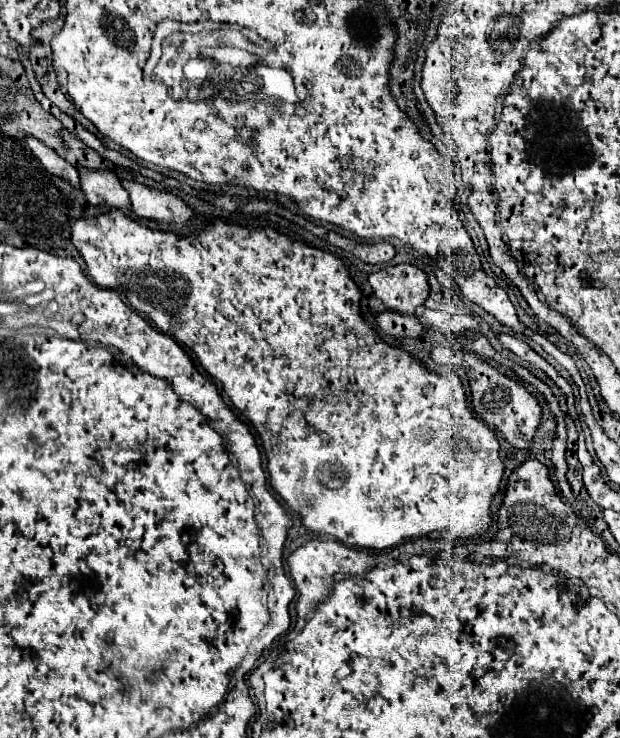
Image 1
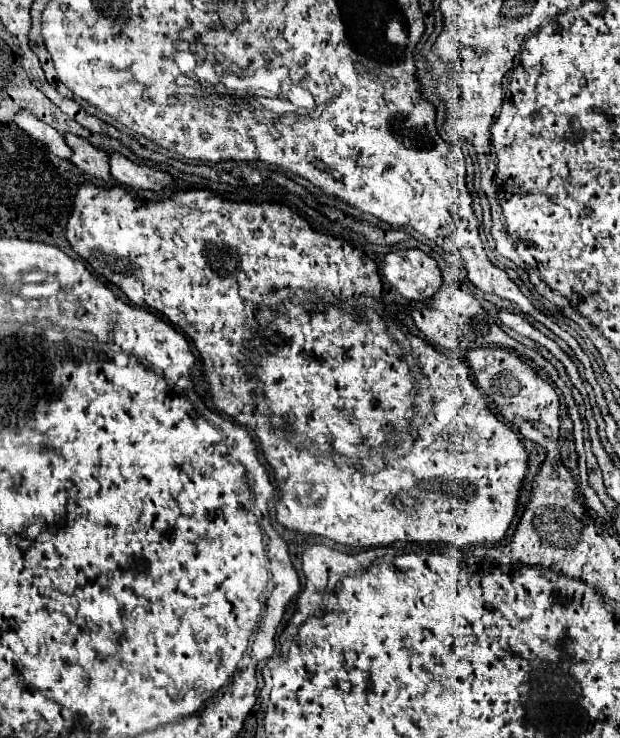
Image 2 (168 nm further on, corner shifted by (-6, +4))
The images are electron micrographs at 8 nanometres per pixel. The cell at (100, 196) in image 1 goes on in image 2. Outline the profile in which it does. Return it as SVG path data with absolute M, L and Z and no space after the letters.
M65 134L63 136L67 140L67 146L73 150L71 154L71 162L87 172L89 176L93 178L99 178L99 180L109 180L111 174L109 174L109 160L107 160L107 154L99 148L95 148L87 138L81 138L81 136L75 136L75 134Z

